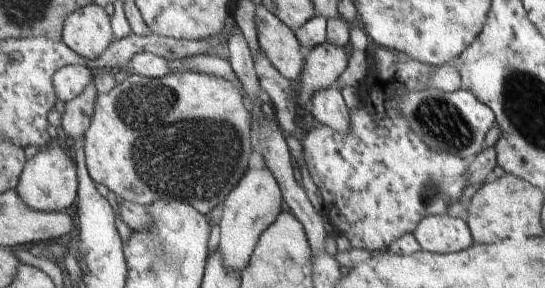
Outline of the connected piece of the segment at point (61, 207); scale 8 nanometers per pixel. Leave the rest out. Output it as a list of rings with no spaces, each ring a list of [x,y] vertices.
[[[56,141],[51,142],[26,162],[16,191],[32,209],[43,212],[63,212],[71,205],[78,204],[79,177],[77,175],[79,173],[70,147],[60,146]]]

